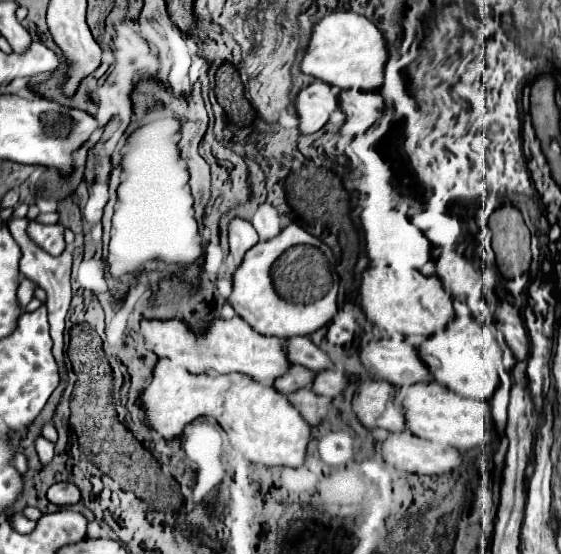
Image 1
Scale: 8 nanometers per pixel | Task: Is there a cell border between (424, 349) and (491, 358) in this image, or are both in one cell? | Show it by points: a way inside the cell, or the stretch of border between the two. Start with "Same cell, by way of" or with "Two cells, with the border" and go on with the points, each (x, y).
Same cell, by way of (442, 354), (461, 361), (488, 362)

